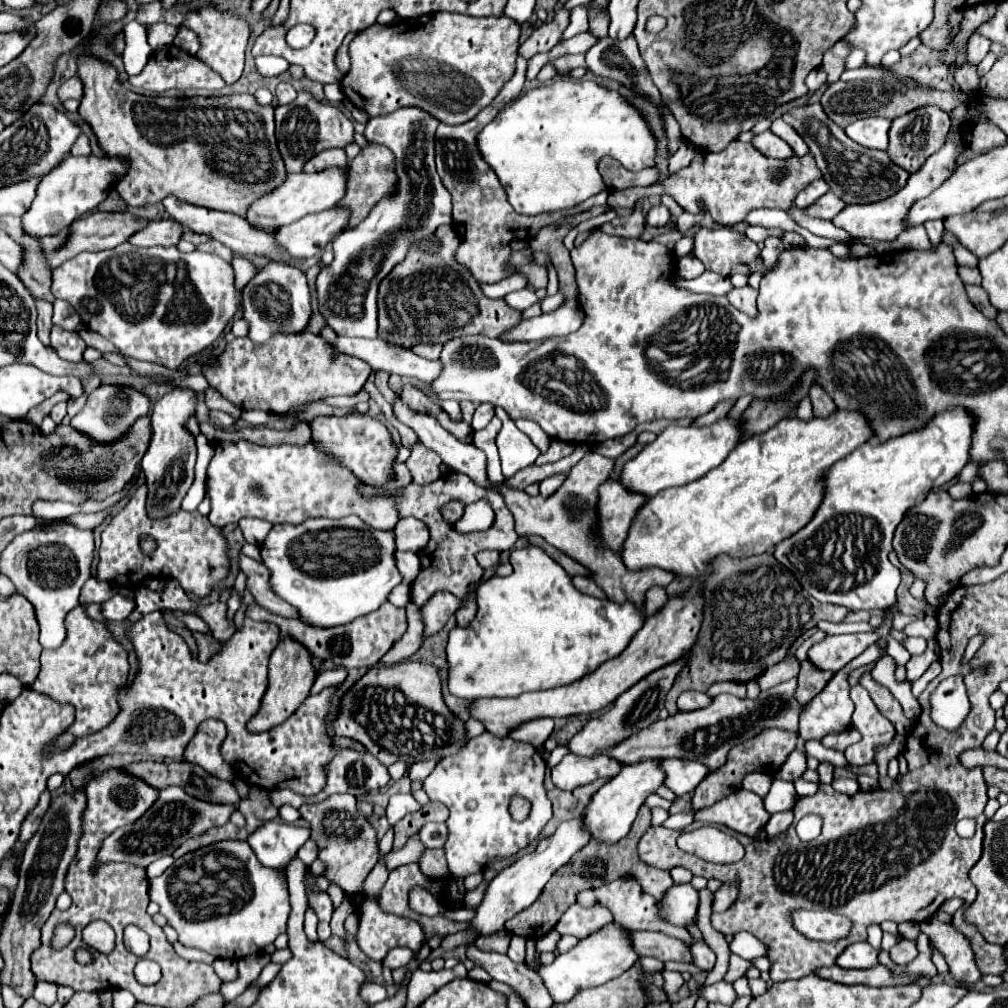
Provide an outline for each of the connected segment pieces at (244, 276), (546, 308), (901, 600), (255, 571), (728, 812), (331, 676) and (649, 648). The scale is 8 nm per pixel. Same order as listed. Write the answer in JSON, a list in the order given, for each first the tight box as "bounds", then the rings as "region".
[{"bounds":[231,254,259,288],"region":[[[233,254],[233,258],[231,258],[231,266],[233,266],[235,276],[237,276],[237,288],[243,288],[259,272],[259,268],[253,264],[253,260],[247,260],[247,258],[237,256],[237,254]]]},{"bounds":[541,292,563,314],"region":[[[557,292],[555,296],[547,296],[543,302],[541,302],[541,310],[547,314],[547,312],[555,312],[559,306],[563,306],[563,296]]]},{"bounds":[889,550,927,616],"region":[[[893,550],[889,554],[889,560],[892,564],[898,567],[901,571],[901,584],[897,588],[897,608],[901,614],[915,614],[915,616],[921,616],[927,608],[927,600],[917,600],[909,594],[909,586],[913,582],[913,574],[909,574],[909,570],[905,568],[898,560],[896,552]]]},{"bounds":[239,552,297,618],"region":[[[239,552],[239,568],[247,576],[245,588],[255,598],[255,604],[259,604],[261,608],[265,608],[273,614],[279,614],[285,618],[297,618],[297,610],[293,610],[293,606],[289,606],[287,602],[281,602],[279,598],[275,598],[275,594],[269,590],[269,582],[267,582],[269,570],[261,562]]]},{"bounds":[693,790,769,838],"region":[[[735,790],[721,802],[697,810],[693,816],[695,820],[705,824],[723,824],[729,830],[735,830],[749,838],[757,836],[757,832],[769,820],[769,812],[765,810],[763,798],[749,790]]]},{"bounds":[310,668,347,695],"region":[[[334,668],[327,670],[316,678],[311,690],[310,695],[319,693],[325,687],[340,683],[345,680],[347,672],[343,668]]]},{"bounds":[469,582,701,738],"region":[[[695,582],[691,590],[681,598],[669,598],[667,606],[659,614],[645,620],[643,628],[617,658],[607,660],[585,678],[579,678],[567,686],[529,692],[515,698],[477,698],[469,704],[471,718],[479,720],[485,726],[485,732],[497,738],[507,738],[515,728],[535,718],[565,718],[577,714],[591,714],[605,708],[619,694],[629,690],[653,670],[659,670],[669,662],[677,662],[689,654],[701,626],[701,598],[697,598],[697,586],[699,584]]]}]

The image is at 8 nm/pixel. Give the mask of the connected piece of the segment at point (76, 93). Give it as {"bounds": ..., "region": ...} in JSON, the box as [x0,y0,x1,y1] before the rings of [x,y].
{"bounds":[57,76,83,100],"region":[[[77,76],[65,80],[61,86],[59,86],[59,92],[57,92],[59,100],[69,100],[69,98],[75,98],[75,100],[81,100],[83,96],[83,86],[81,86],[81,80]]]}

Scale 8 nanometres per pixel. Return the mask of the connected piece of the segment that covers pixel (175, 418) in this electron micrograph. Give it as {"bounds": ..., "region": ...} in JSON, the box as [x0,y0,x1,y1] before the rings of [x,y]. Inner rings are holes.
{"bounds":[143,390,195,518],"region":[[[171,390],[153,408],[151,444],[143,456],[143,472],[147,484],[147,514],[149,518],[167,518],[181,508],[181,500],[193,484],[195,468],[195,438],[185,430],[185,420],[195,412],[195,392],[193,390]]]}

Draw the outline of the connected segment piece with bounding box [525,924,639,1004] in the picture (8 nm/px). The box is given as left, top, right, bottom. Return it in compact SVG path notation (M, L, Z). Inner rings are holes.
M609 924L609 926L589 934L587 938L579 940L579 944L573 946L569 952L555 956L555 960L551 964L541 964L537 960L535 952L537 952L535 940L529 938L527 940L527 958L525 958L525 964L535 968L535 972L541 976L541 980L543 980L545 988L549 990L549 996L553 998L555 1004L569 1002L583 988L599 986L599 984L609 982L611 978L617 978L619 974L629 970L629 966L633 966L633 962L637 962L637 958L639 958L633 952L633 948L629 948L627 930L617 926L617 924Z

